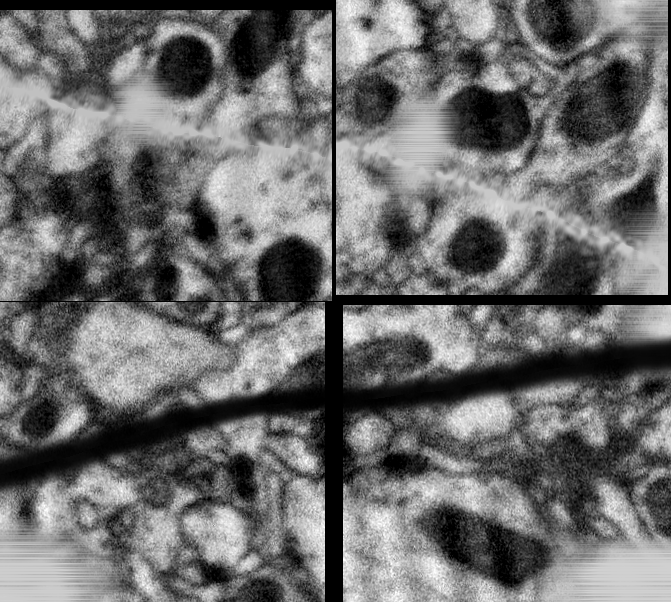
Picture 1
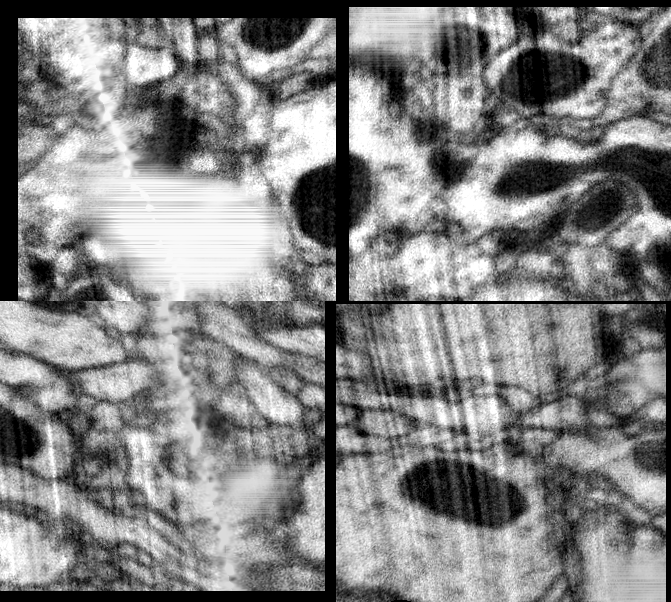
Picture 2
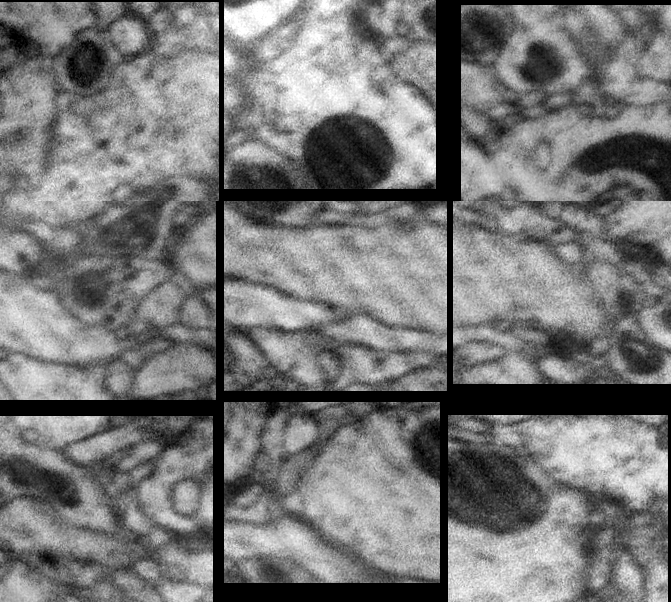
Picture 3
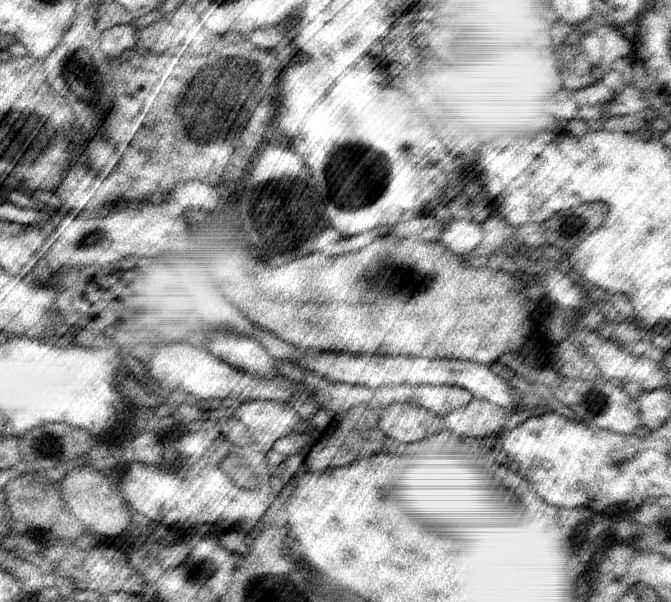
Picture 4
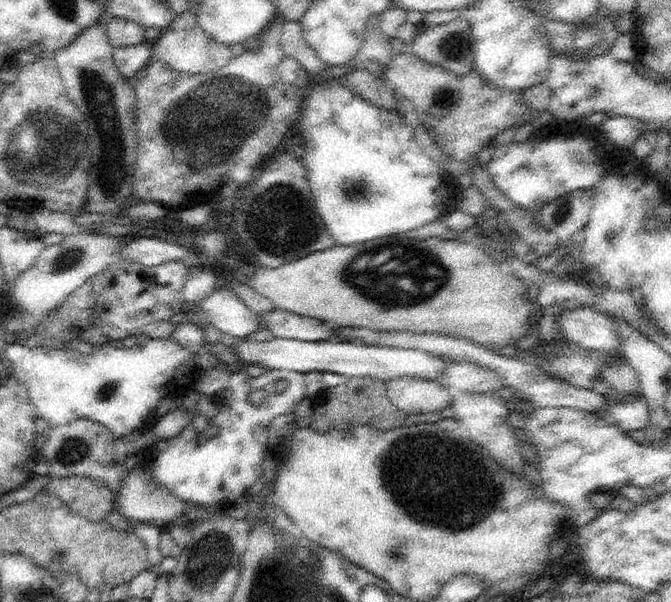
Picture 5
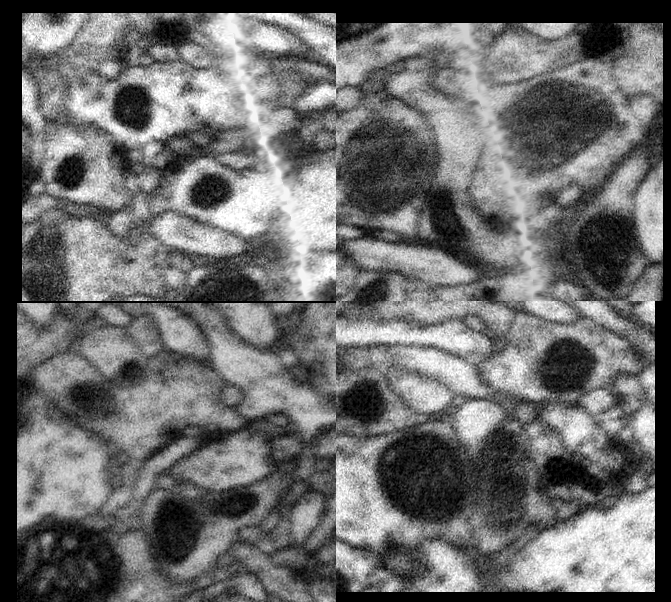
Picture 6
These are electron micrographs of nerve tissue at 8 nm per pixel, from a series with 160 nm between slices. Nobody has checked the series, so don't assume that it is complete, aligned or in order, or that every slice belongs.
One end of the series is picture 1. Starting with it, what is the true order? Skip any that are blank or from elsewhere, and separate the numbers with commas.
1, 2, 3, 4, 5, 6

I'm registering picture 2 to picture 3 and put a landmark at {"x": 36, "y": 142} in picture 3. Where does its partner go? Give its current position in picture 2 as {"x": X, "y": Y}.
{"x": 40, "y": 168}

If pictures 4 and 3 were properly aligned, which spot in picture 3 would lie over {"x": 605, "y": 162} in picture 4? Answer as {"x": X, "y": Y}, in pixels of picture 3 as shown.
{"x": 625, "y": 148}

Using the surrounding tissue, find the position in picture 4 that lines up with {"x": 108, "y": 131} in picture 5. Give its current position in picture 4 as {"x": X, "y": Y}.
{"x": 103, "y": 117}

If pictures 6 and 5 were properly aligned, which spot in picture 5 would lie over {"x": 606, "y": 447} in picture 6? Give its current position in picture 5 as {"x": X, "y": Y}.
{"x": 626, "y": 449}

